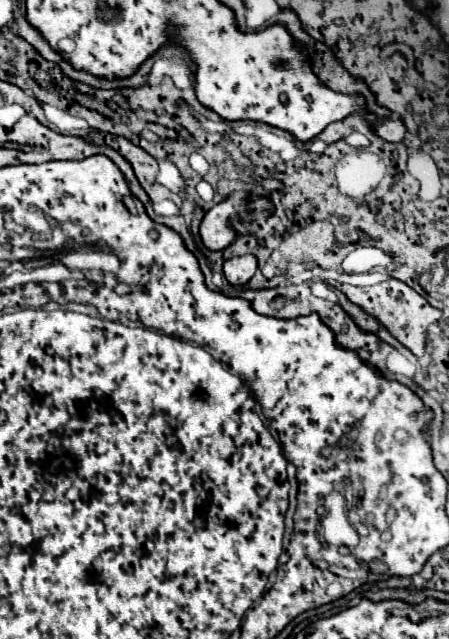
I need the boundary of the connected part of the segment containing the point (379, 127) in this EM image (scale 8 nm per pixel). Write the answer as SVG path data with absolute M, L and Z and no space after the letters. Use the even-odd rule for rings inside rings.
M368 114L366 118L374 124L374 130L376 130L376 134L380 138L384 138L388 142L402 142L404 140L406 130L404 130L404 124L400 122L400 118L390 118L390 120L382 122L382 124L378 124L376 116L372 116L372 114Z

